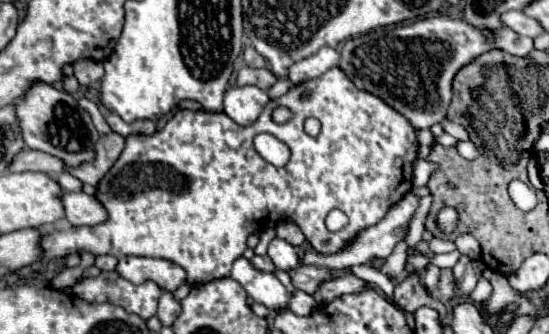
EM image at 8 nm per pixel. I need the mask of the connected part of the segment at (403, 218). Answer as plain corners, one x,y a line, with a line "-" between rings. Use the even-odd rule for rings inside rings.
409,192
401,202
397,202
389,212
387,216
377,224
377,226
371,226
367,230
363,230
359,236
355,236
355,240
351,244
347,244
341,252
333,254
333,256
323,256
323,254
317,254
315,250
309,250
305,252
305,258
303,258
303,264
319,264
319,266
329,266
329,268
349,268
349,266
357,266
357,264
367,264
375,258
387,258
395,244
401,242
409,230
409,222
411,218
415,216
417,208
419,208
419,196
415,192

